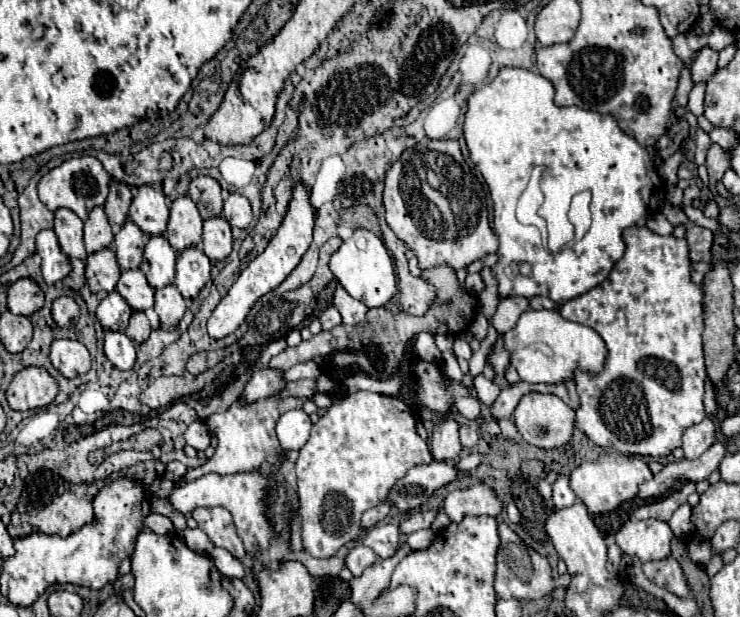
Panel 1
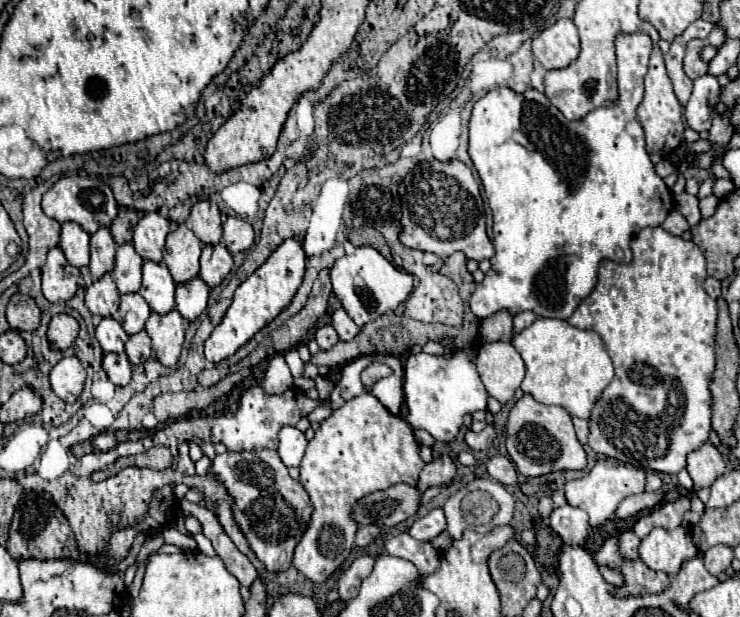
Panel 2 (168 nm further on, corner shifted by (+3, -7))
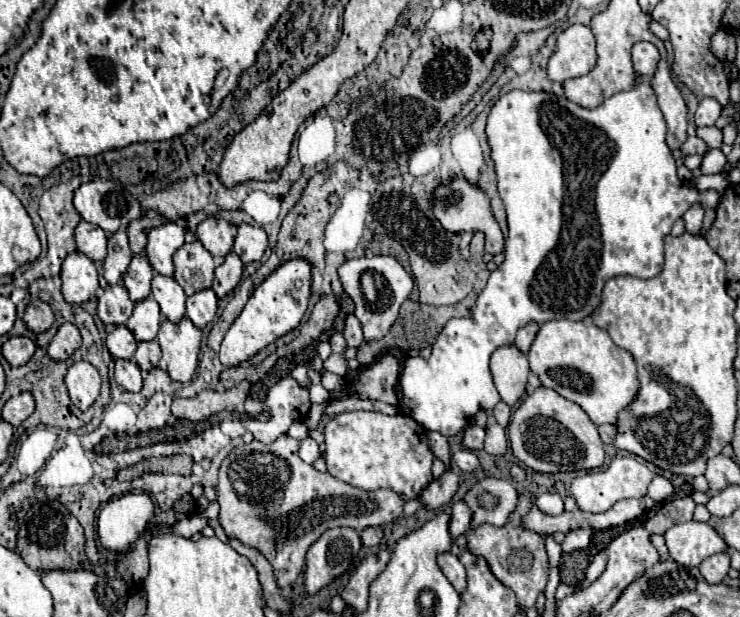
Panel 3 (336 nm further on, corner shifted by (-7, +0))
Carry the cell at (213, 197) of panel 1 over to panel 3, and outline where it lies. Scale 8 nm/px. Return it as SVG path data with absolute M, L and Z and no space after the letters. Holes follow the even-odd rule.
M210 216L198 224L196 238L214 258L224 258L232 250L234 226L224 218Z

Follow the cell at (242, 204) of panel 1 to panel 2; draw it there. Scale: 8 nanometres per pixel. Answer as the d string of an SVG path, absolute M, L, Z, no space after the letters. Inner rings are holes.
M228 217L224 223L224 237L222 245L234 255L250 249L254 243L252 225L240 217Z

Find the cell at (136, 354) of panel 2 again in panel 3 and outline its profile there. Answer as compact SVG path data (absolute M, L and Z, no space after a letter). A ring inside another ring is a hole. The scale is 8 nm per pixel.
M150 340L150 342L138 342L138 350L134 354L134 360L136 364L140 366L140 370L150 370L154 366L160 364L160 344L156 340Z

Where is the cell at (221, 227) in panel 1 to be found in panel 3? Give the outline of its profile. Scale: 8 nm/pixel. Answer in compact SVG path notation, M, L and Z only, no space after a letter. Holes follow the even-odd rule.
M228 252L224 256L224 260L216 266L214 270L214 282L212 282L212 290L216 292L218 298L226 296L230 290L236 288L236 284L242 278L242 260L238 258L236 252Z

